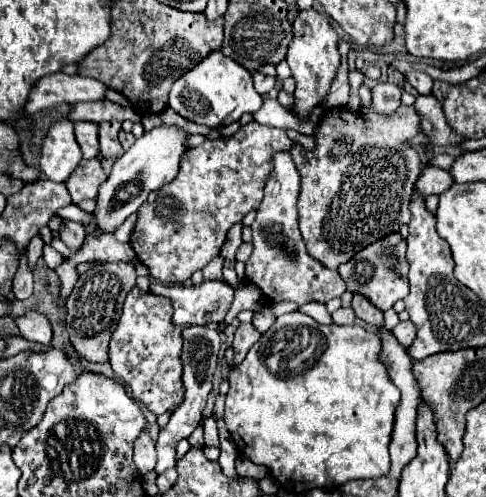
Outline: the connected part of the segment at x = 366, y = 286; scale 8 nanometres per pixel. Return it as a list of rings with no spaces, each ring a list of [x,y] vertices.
[[[393,233],[365,249],[361,249],[349,263],[339,267],[339,275],[343,277],[343,281],[347,283],[347,289],[351,293],[361,293],[377,309],[387,311],[393,307],[395,301],[405,299],[409,295],[409,279],[407,279],[409,265],[405,261],[405,249],[407,249],[407,243],[401,239],[399,233]]]

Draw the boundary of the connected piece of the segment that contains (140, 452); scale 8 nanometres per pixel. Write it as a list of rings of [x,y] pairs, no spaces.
[[[143,431],[133,445],[133,459],[141,475],[147,475],[155,467],[155,443],[147,431]]]

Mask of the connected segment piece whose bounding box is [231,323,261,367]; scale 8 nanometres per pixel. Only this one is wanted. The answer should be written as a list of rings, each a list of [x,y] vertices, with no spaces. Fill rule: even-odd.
[[[241,323],[235,331],[235,339],[233,339],[233,365],[231,367],[237,367],[245,355],[249,353],[249,349],[253,347],[253,343],[257,343],[261,337],[261,333],[251,325],[251,323]]]

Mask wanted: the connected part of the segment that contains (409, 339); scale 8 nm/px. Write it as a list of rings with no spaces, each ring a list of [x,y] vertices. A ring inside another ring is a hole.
[[[401,321],[401,323],[397,323],[397,325],[393,327],[391,333],[395,335],[395,339],[397,339],[403,347],[409,347],[409,345],[413,343],[413,339],[415,339],[415,325],[409,323],[409,321]]]

